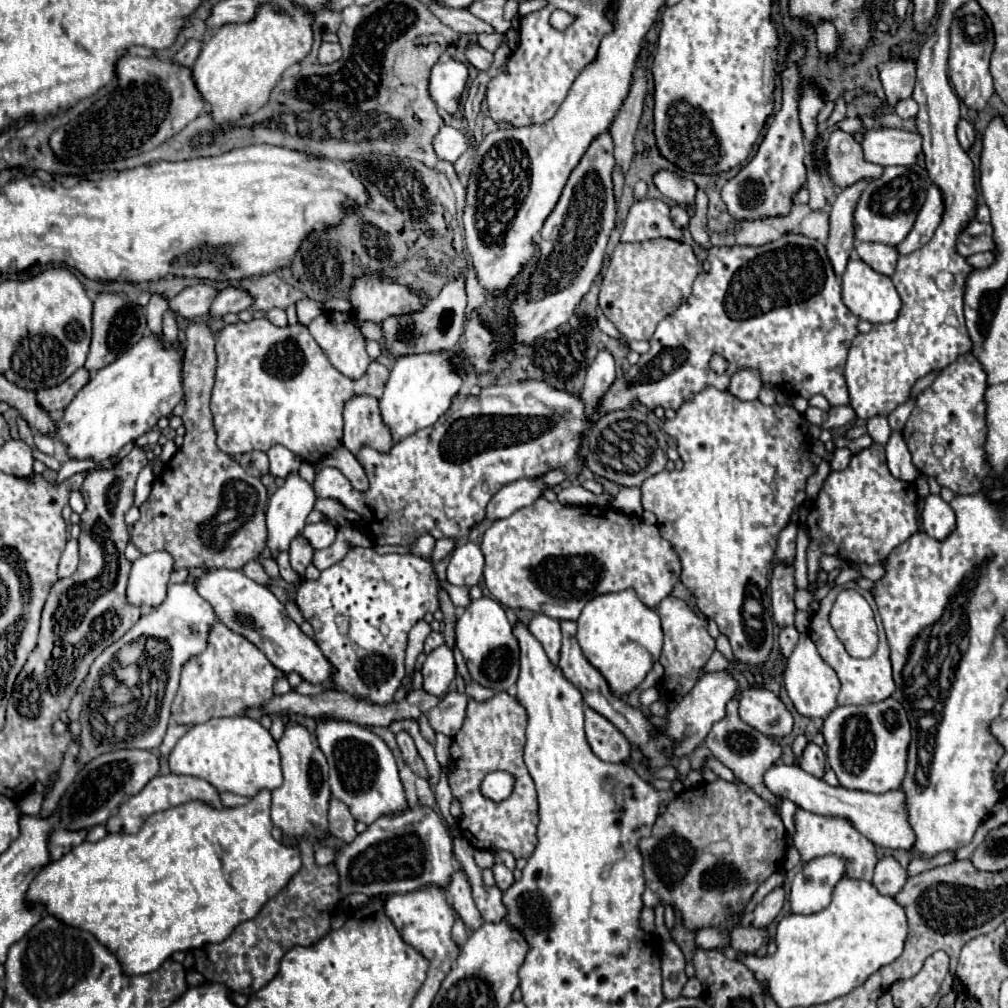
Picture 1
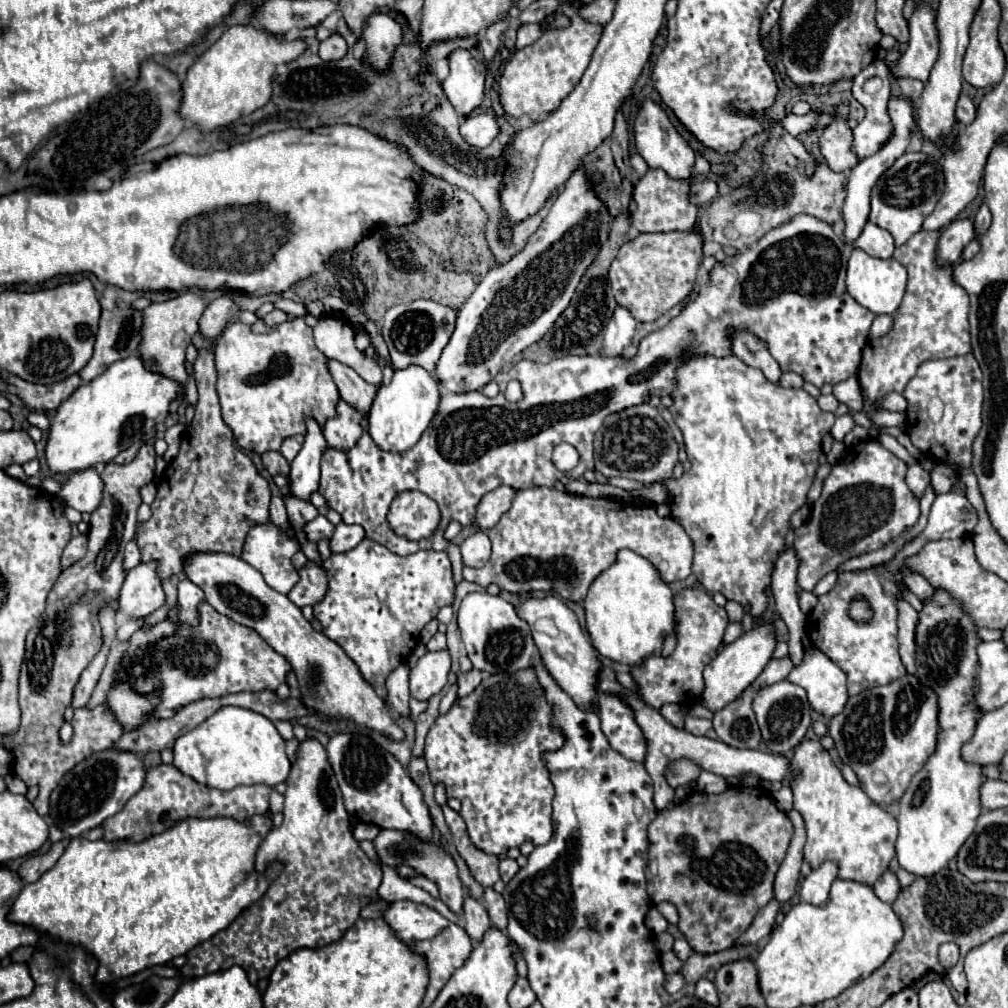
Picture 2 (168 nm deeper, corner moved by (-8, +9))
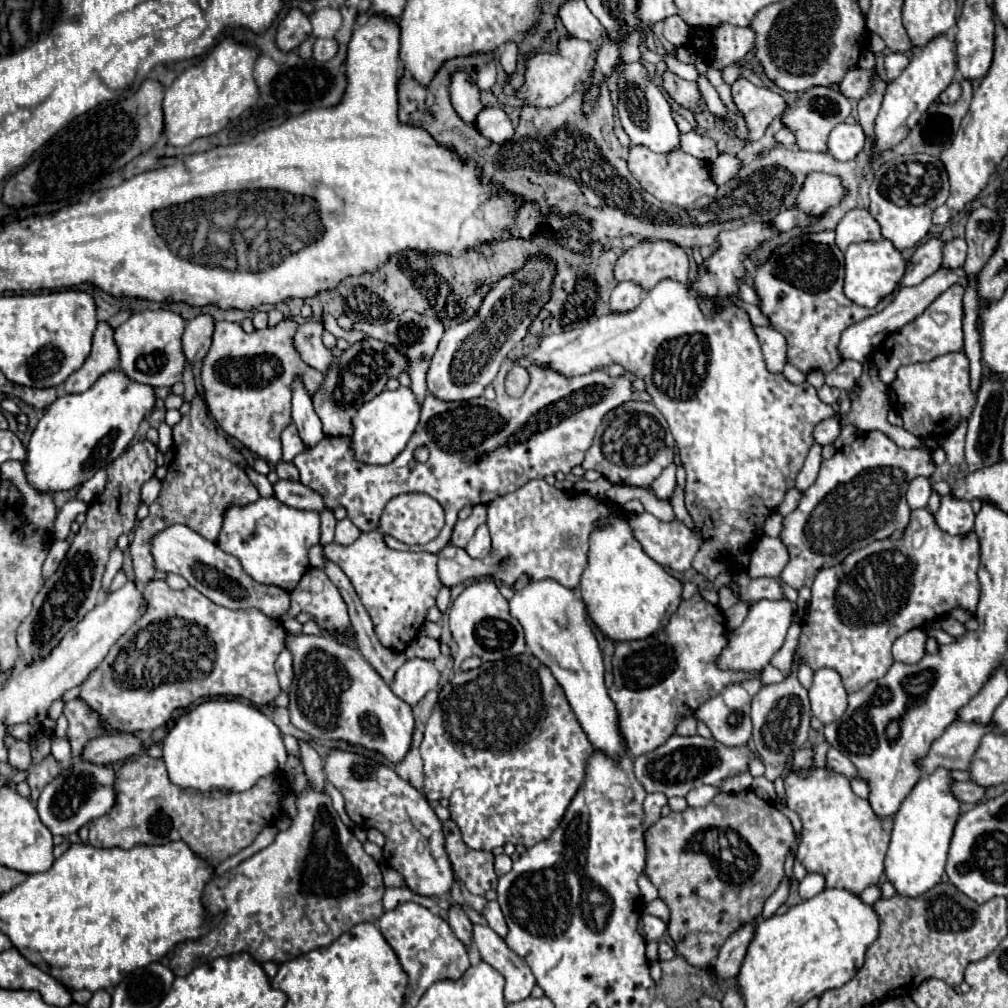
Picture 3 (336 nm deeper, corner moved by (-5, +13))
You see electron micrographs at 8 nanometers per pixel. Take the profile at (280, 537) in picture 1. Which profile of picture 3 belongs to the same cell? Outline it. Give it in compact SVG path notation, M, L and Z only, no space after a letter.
M294 382L292 390L294 390L294 394L292 394L292 420L298 428L298 434L304 442L304 446L314 448L324 438L320 418L316 416L314 408L312 408L312 398L300 386L300 382Z

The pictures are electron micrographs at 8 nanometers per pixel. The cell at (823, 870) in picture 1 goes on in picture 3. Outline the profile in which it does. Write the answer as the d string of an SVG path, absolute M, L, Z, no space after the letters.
M808 874L802 882L800 882L800 898L808 900L814 898L816 894L820 894L824 890L824 876L822 874Z

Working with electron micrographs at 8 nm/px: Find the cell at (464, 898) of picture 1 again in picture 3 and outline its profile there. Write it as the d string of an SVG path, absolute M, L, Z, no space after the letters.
M474 924L472 938L480 950L480 956L506 978L506 986L504 986L506 1002L512 1004L528 998L532 988L536 986L536 980L524 958L512 952L490 926Z

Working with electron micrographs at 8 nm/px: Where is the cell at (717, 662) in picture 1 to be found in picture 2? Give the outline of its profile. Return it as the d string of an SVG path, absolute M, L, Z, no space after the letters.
M729 622L729 626L727 626L727 630L725 630L725 636L723 636L723 642L725 644L731 644L733 640L737 640L739 636L741 636L741 630L743 626L741 626L741 622Z

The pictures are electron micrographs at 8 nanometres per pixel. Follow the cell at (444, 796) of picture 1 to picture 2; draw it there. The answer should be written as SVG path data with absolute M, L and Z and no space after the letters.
M443 806L443 814L445 814L445 822L447 822L449 830L451 830L455 848L457 848L459 856L465 860L465 864L469 866L469 872L473 874L473 878L483 888L493 886L499 880L499 858L491 856L491 854L485 854L485 852L477 850L471 844L465 822L455 810L451 810L449 806Z

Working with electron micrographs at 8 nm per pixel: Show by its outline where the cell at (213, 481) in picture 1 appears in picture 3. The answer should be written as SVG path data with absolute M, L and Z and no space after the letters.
M196 394L190 404L190 412L174 426L174 458L168 464L166 478L162 480L160 496L150 504L150 514L138 522L130 542L134 574L142 584L150 582L156 574L152 538L160 530L172 524L188 524L188 528L206 536L206 540L218 542L226 510L232 506L248 506L260 498L256 486L248 478L244 454L216 430L212 418L208 416L204 396Z

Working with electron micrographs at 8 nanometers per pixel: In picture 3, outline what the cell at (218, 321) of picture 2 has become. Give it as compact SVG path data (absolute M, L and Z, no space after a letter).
M198 314L196 318L188 320L182 346L184 346L184 354L190 364L206 356L212 344L212 334L214 334L214 318L210 314Z

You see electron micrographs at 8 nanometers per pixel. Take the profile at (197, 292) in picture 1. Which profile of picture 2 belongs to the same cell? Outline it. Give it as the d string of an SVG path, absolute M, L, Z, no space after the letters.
M187 290L167 302L151 304L143 310L143 338L139 342L139 358L143 360L143 366L147 366L147 370L185 384L185 380L187 380L185 350L187 350L193 334L199 330L197 322L199 322L205 306L207 306L207 302L199 294Z

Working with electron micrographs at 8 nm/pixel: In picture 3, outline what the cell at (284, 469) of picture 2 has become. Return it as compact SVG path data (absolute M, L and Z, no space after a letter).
M278 462L274 466L274 472L278 474L278 478L284 478L284 480L298 480L298 470L292 462Z

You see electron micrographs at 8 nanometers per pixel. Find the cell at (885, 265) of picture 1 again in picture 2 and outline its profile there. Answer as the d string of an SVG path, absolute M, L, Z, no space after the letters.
M867 222L863 226L861 236L851 246L861 248L863 252L867 252L869 256L875 256L875 258L891 258L893 250L895 250L891 234L879 226L875 226L873 222Z

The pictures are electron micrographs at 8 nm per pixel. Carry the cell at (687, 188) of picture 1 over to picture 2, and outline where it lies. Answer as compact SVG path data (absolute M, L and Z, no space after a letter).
M649 98L643 100L637 110L635 124L633 124L633 136L635 136L637 152L643 156L643 160L651 168L663 168L671 178L691 178L693 162L695 162L695 154L691 150L691 146L679 134L679 130L671 124L665 110Z

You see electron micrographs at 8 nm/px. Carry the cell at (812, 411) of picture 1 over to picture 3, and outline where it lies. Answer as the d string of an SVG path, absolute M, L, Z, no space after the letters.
M822 386L818 390L818 398L824 402L824 404L836 404L838 398L840 398L840 390L838 388L830 388L830 386Z

